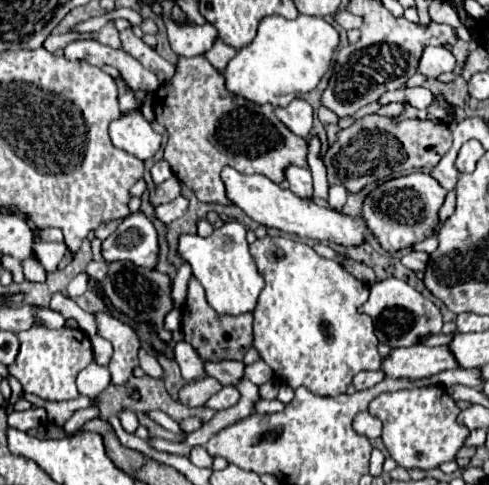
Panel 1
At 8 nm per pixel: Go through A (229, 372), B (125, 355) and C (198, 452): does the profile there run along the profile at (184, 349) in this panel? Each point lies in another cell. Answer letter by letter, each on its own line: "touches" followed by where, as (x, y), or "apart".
A: touches (204, 369)
B: apart
C: apart

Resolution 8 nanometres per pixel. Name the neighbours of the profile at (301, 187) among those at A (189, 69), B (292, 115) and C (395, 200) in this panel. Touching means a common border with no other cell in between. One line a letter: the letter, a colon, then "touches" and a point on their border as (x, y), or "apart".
A: touches (294, 165)
B: apart
C: apart

